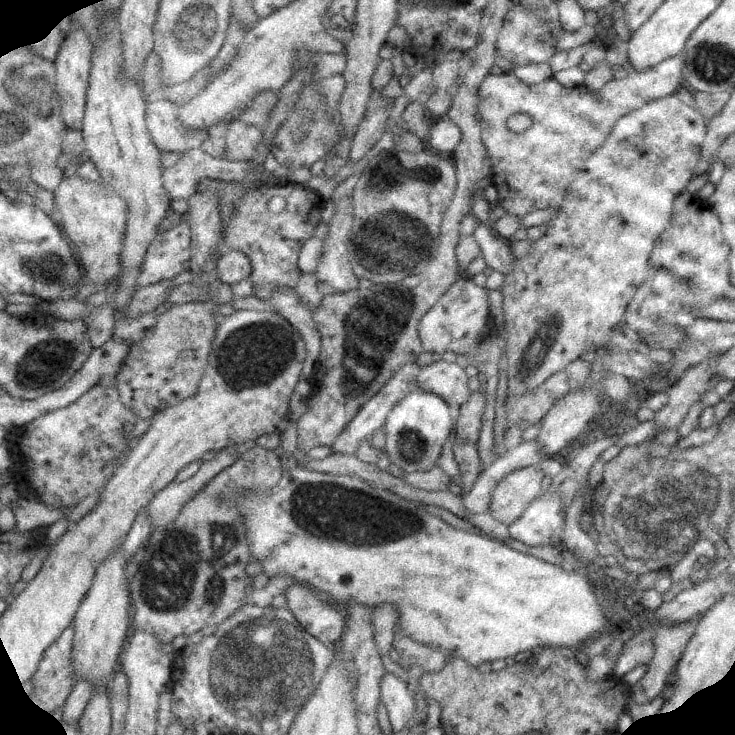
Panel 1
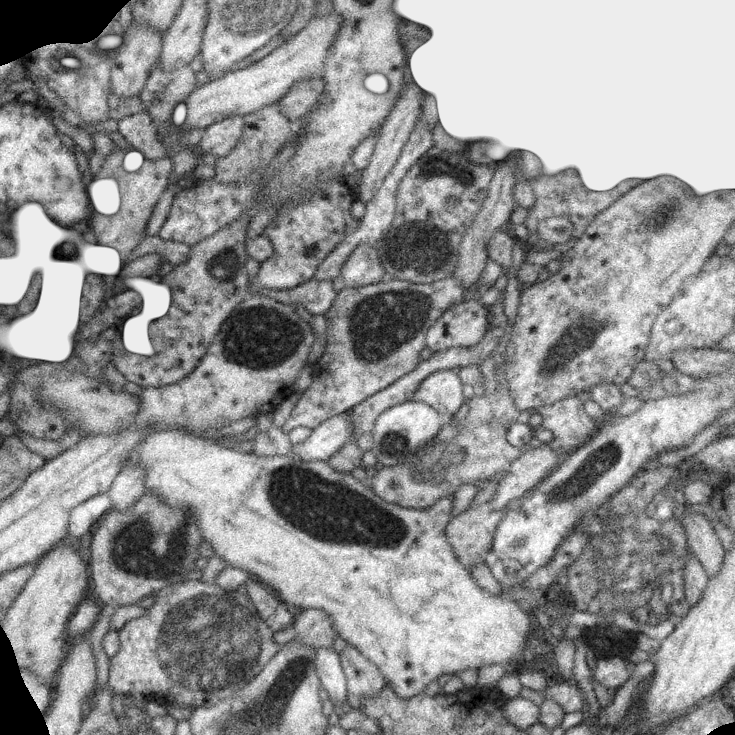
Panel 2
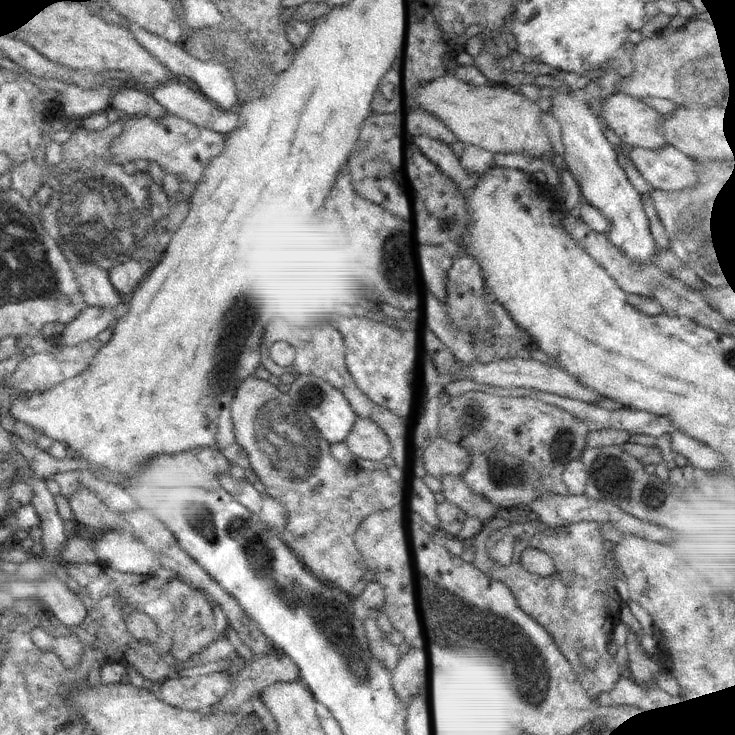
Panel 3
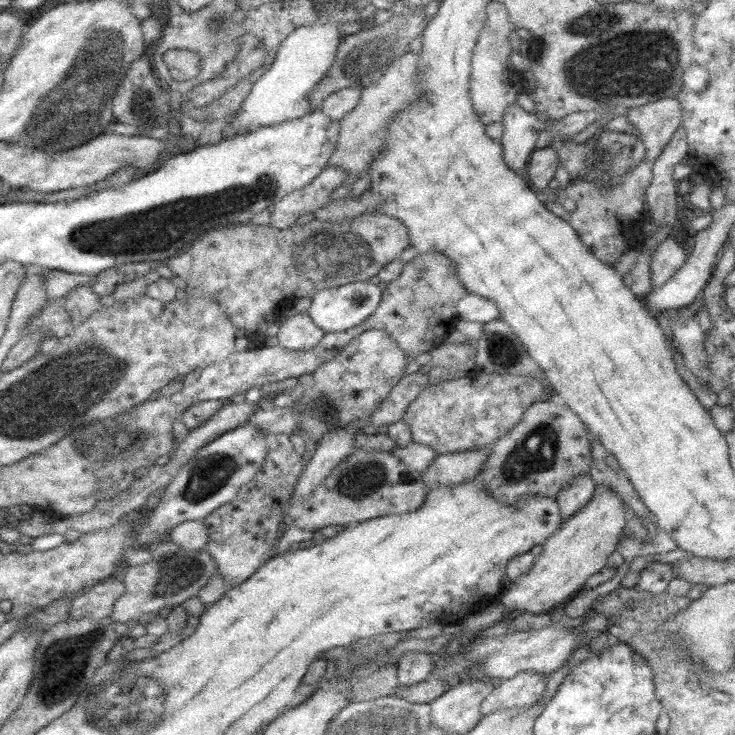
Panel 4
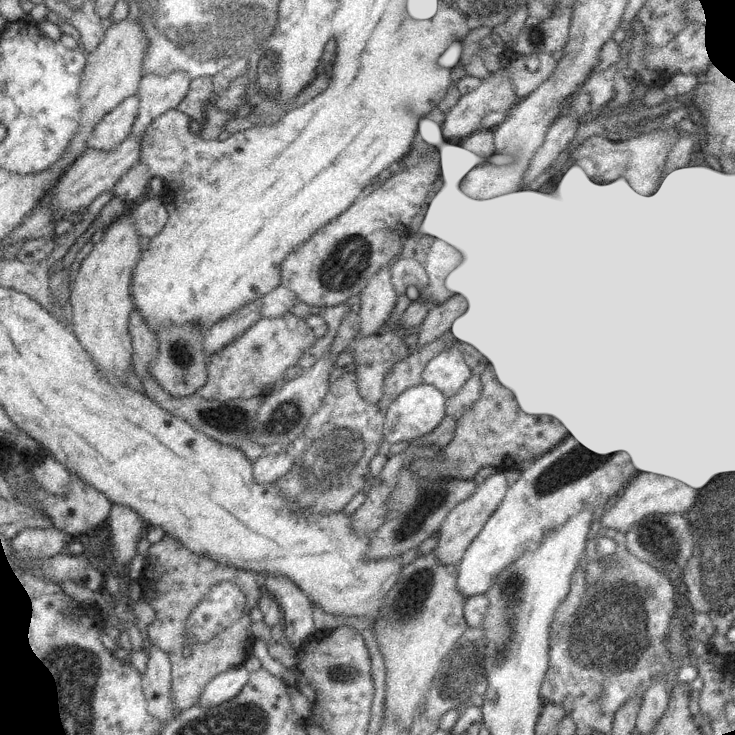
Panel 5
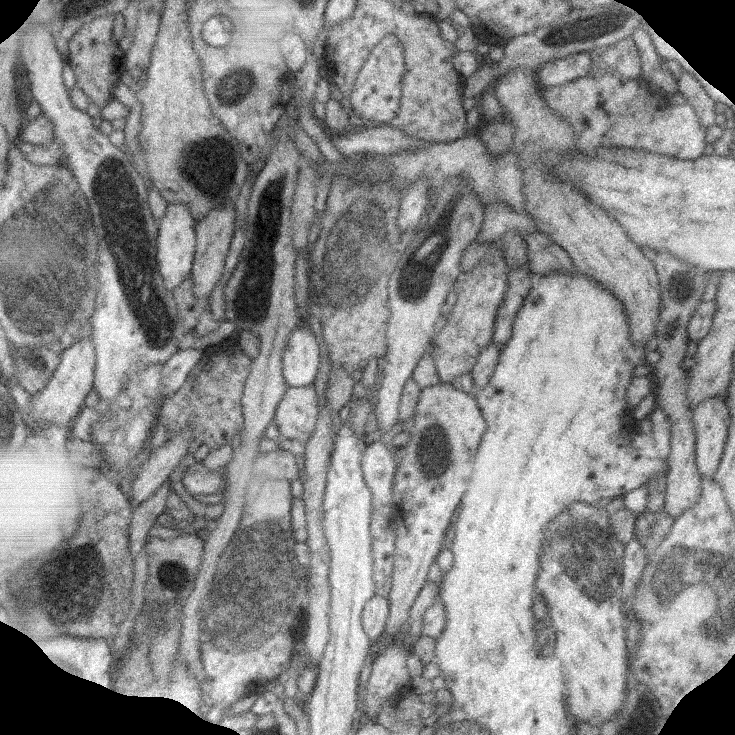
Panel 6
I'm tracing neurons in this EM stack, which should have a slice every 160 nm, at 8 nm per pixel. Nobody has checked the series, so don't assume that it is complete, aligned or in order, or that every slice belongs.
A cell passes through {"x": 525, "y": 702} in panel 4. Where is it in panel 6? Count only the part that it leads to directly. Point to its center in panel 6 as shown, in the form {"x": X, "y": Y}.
{"x": 711, "y": 419}

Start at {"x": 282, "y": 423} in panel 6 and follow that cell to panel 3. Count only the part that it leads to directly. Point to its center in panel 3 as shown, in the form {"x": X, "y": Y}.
{"x": 367, "y": 440}

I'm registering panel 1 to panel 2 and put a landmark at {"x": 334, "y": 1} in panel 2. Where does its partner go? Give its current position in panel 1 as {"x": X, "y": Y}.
{"x": 266, "y": 14}

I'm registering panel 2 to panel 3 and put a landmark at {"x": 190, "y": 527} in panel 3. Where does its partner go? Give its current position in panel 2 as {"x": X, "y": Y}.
{"x": 523, "y": 557}

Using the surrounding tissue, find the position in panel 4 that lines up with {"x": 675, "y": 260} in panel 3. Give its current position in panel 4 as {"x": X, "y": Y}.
{"x": 354, "y": 702}

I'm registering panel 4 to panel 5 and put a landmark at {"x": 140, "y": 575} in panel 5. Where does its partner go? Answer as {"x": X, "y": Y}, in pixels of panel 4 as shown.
{"x": 650, "y": 244}

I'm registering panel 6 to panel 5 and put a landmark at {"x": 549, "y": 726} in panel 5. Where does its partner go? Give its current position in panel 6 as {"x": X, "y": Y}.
{"x": 35, "y": 142}

